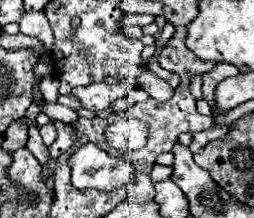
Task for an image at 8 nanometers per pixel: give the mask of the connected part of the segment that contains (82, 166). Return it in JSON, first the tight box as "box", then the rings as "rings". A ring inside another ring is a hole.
{"box":[69,144,135,192],"rings":[[[83,144],[69,158],[71,184],[75,188],[93,188],[113,192],[135,182],[135,170],[129,162],[113,158],[95,144]]]}

